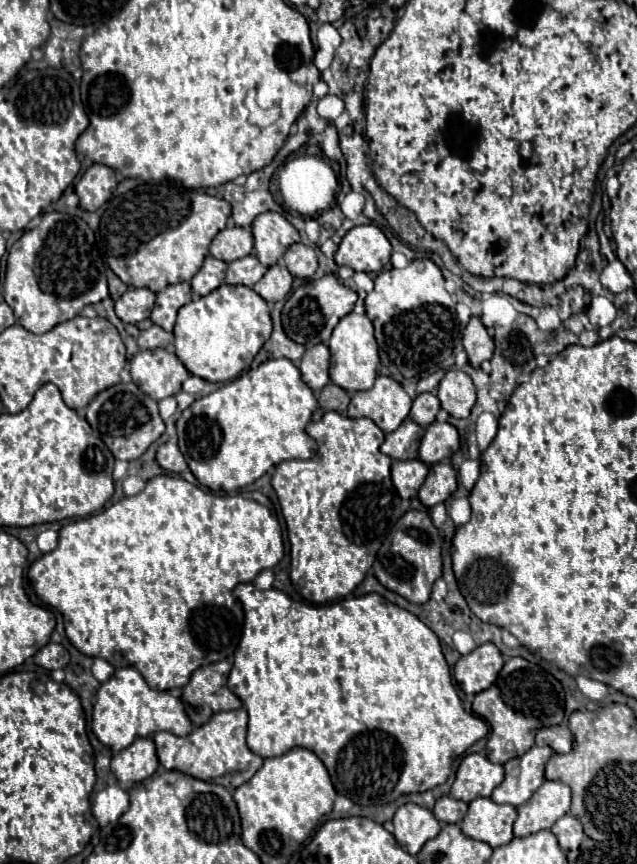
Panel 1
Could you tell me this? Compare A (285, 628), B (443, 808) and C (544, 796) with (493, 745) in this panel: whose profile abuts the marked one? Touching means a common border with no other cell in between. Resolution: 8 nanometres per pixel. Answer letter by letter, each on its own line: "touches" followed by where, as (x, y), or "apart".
A: touches (484, 720)
B: apart
C: apart

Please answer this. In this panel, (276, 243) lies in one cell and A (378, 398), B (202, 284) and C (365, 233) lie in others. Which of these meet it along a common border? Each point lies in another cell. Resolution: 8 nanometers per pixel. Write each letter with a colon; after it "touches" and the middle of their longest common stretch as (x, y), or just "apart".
A: apart
B: apart
C: apart

